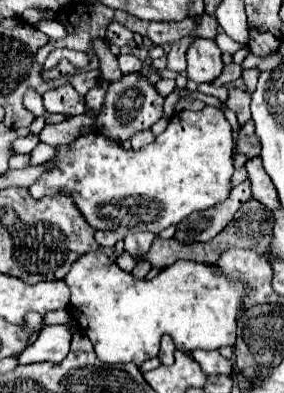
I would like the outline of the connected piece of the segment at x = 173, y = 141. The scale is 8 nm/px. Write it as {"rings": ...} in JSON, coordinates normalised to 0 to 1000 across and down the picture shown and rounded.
{"rings":[[[722,272],[715,282],[630,282],[602,298],[588,328],[546,349],[539,364],[482,379],[440,384],[426,369],[391,364],[349,333],[320,333],[264,354],[250,369],[201,374],[201,425],[158,440],[123,471],[102,476],[116,501],[151,501],[173,491],[229,486],[264,501],[271,527],[335,583],[405,588],[433,603],[454,593],[532,588],[567,593],[595,573],[637,567],[687,537],[722,537],[757,527],[764,517],[792,511],[813,486],[813,450],[820,450],[820,394],[827,394],[827,354],[820,328],[785,293],[785,282],[757,272]]]}

